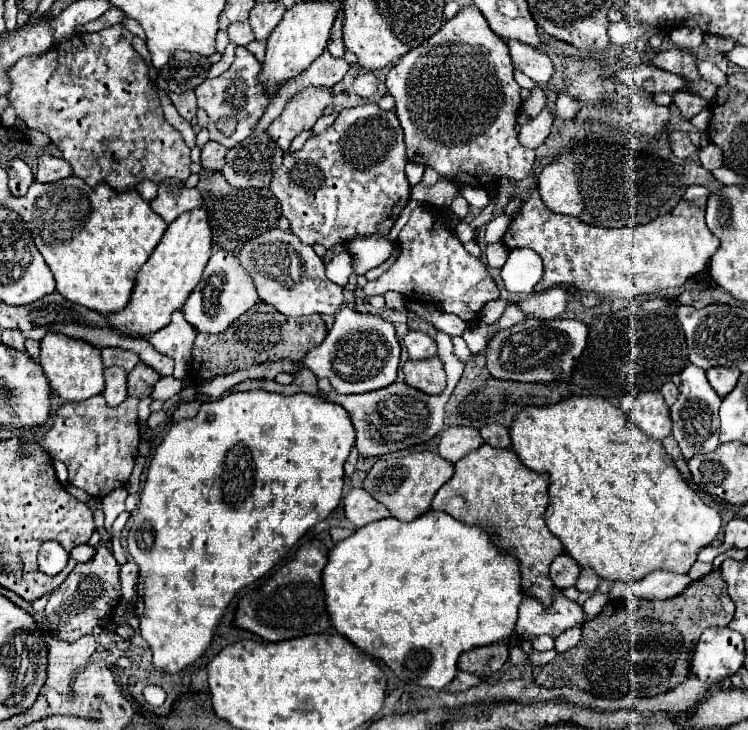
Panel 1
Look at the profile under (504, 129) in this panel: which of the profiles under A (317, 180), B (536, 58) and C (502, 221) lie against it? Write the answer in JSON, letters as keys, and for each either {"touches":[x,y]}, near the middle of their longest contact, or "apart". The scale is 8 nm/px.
{"A":{"touches":[403,134]},"B":{"touches":[510,55]},"C":"apart"}

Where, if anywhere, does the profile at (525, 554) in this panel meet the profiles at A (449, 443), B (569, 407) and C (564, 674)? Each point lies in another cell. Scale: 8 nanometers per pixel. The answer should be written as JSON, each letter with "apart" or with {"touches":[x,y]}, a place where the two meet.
{"A":{"touches":[469,452]},"B":{"touches":[547,496]},"C":"apart"}

